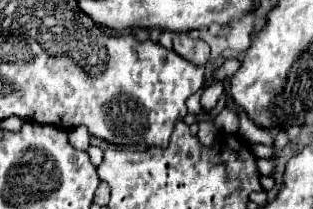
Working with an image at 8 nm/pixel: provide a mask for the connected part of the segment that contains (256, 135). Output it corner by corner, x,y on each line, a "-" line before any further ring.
241,114
239,116
239,134
241,136
245,136
245,138
249,138
251,142
261,142
261,144
265,144
265,146
273,146
273,134
271,132
267,132
267,130
259,130
259,126
255,126
249,118
247,118
247,114

